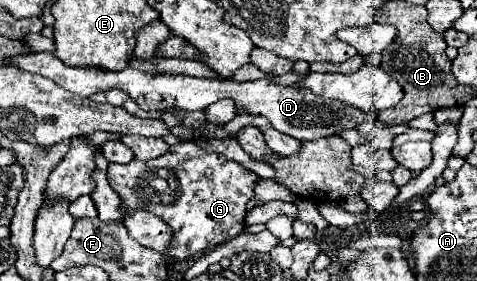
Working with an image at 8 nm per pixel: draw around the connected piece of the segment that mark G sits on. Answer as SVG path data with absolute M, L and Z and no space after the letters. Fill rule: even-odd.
M181 141L171 147L170 152L173 151L173 163L169 155L161 155L151 161L133 159L127 165L109 165L107 179L123 199L123 209L143 207L169 225L173 235L169 259L183 261L243 233L247 203L255 197L253 187L259 177L221 153L201 149L194 141ZM155 177L159 177L159 187L151 187Z

